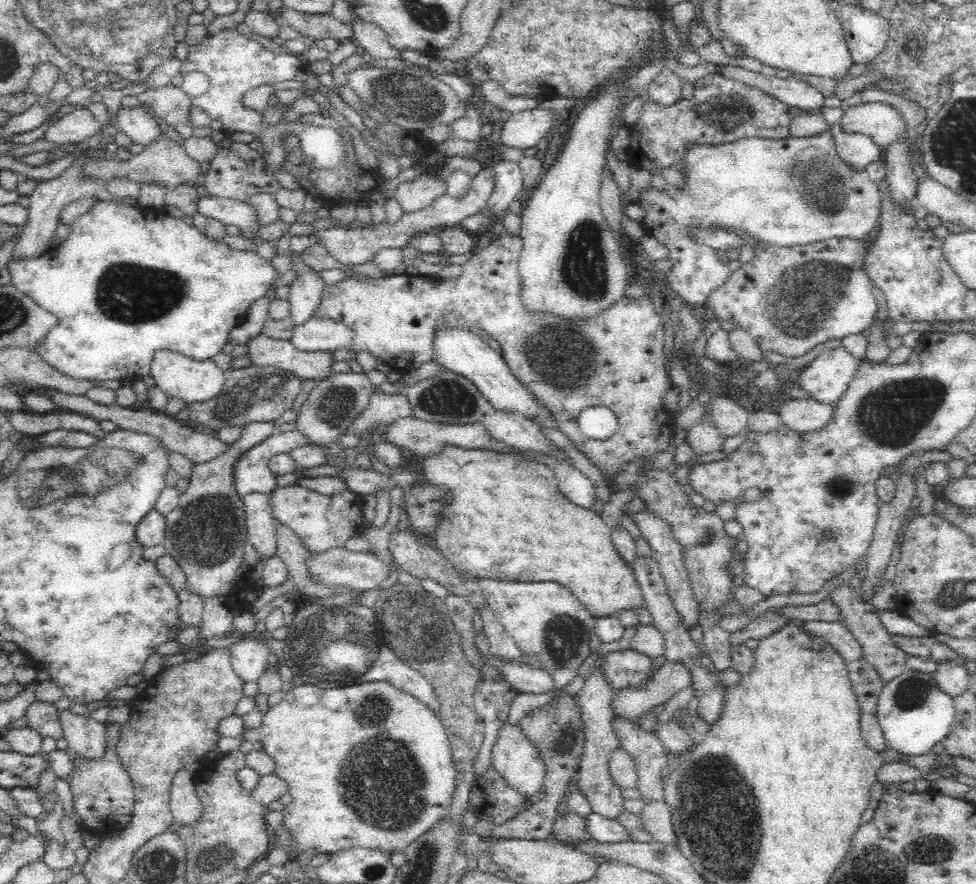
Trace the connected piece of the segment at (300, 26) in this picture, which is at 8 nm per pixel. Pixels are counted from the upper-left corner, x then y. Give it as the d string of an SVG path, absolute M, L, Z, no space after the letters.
M283 6L282 19L283 23L310 39L334 38L338 42L354 41L353 27L334 19L330 14L303 14Z

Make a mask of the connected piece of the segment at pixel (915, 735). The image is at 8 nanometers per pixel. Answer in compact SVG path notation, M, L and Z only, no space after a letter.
M906 668L894 680L883 684L874 716L889 748L918 756L930 752L952 730L955 713L954 699L940 690L932 674Z

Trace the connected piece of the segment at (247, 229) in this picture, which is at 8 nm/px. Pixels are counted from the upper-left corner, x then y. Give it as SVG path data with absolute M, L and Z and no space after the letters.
M199 196L196 208L200 214L218 220L222 224L234 224L240 229L240 236L246 239L261 237L259 229L265 226L258 222L255 208L247 201Z

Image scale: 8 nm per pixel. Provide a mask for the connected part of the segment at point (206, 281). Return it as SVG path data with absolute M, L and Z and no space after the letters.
M98 199L88 212L79 216L72 224L70 236L58 247L50 248L42 256L25 259L12 259L6 264L11 284L20 292L27 294L38 306L50 311L58 322L50 327L46 336L33 348L52 368L62 374L78 380L130 380L141 379L149 375L150 363L155 350L170 350L203 361L222 351L229 342L229 332L246 316L250 305L258 298L266 296L270 284L278 280L278 272L272 267L271 259L264 259L254 251L238 251L229 248L224 242L212 241L199 230L186 224L180 217L172 217L166 212L155 209L143 209L141 206L118 204L115 201Z

